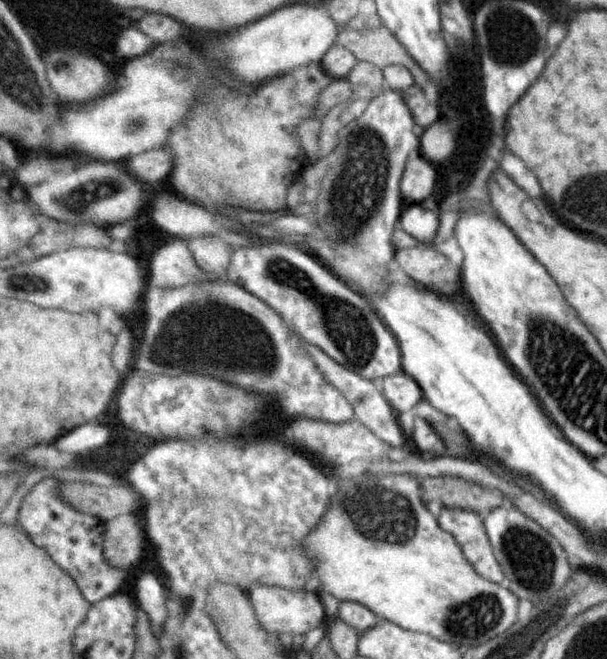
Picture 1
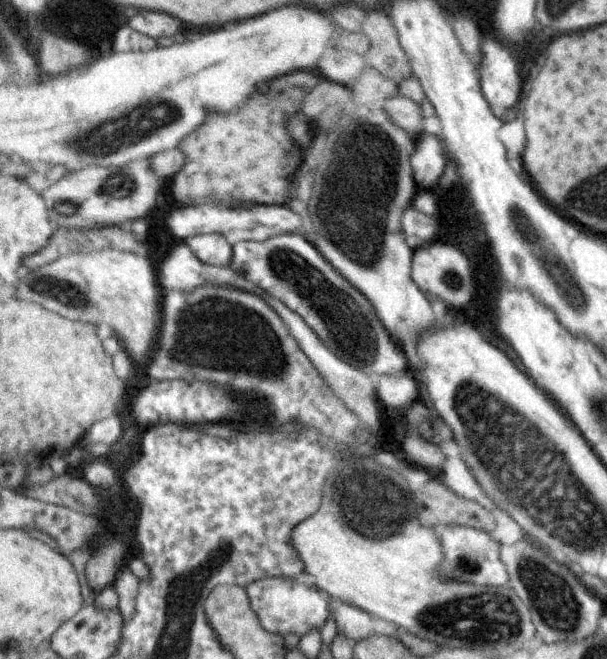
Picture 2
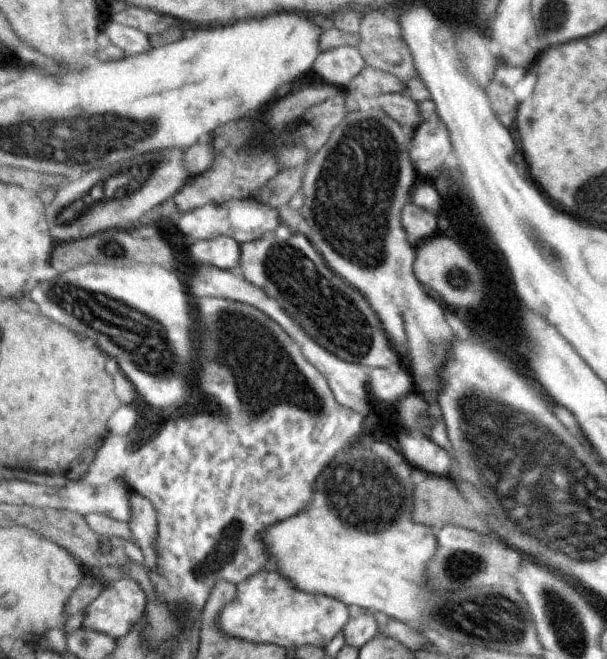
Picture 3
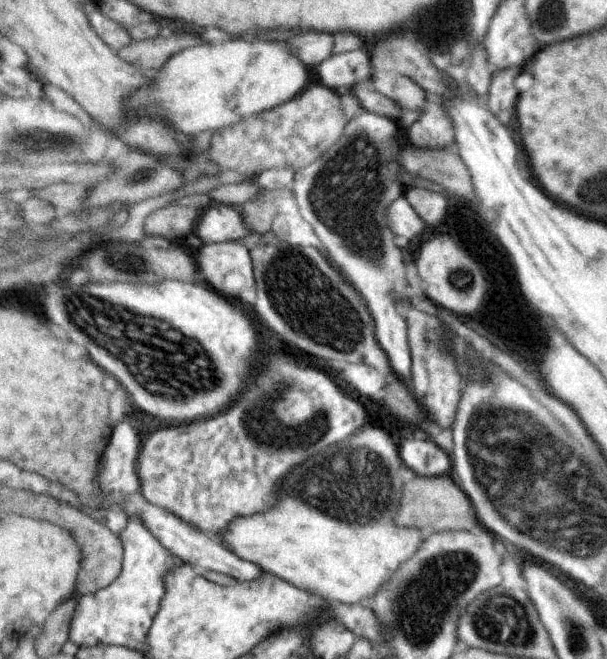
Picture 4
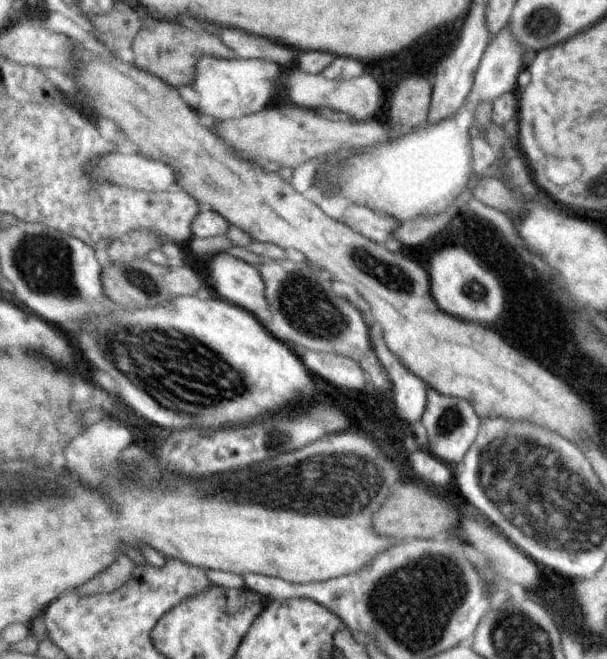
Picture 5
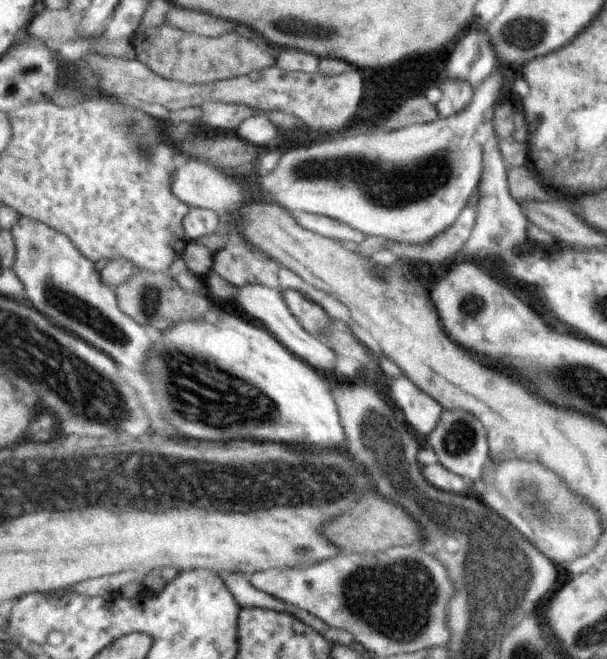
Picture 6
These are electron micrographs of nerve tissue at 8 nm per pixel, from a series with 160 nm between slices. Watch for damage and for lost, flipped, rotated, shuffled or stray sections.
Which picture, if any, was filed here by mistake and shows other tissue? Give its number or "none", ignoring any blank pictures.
none

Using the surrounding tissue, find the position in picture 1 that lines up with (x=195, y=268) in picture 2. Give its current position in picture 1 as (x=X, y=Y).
(x=194, y=269)

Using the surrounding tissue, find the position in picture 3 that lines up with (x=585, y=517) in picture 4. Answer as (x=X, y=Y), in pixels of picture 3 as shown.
(x=585, y=517)

